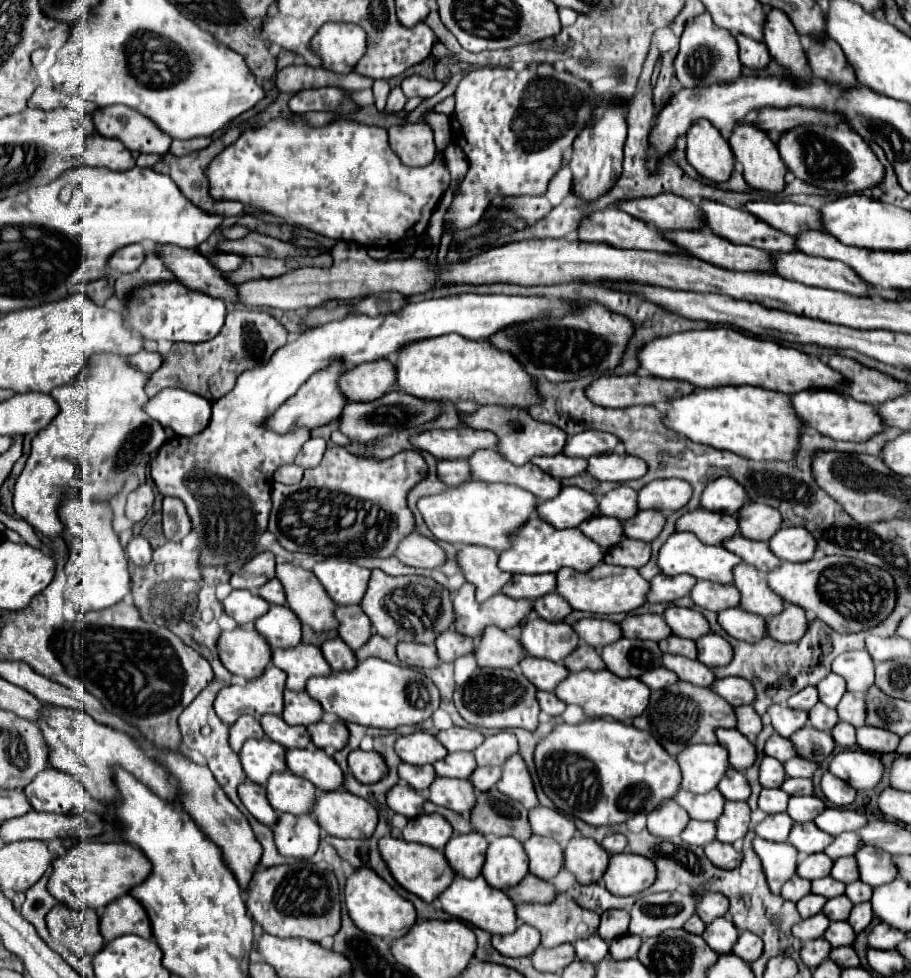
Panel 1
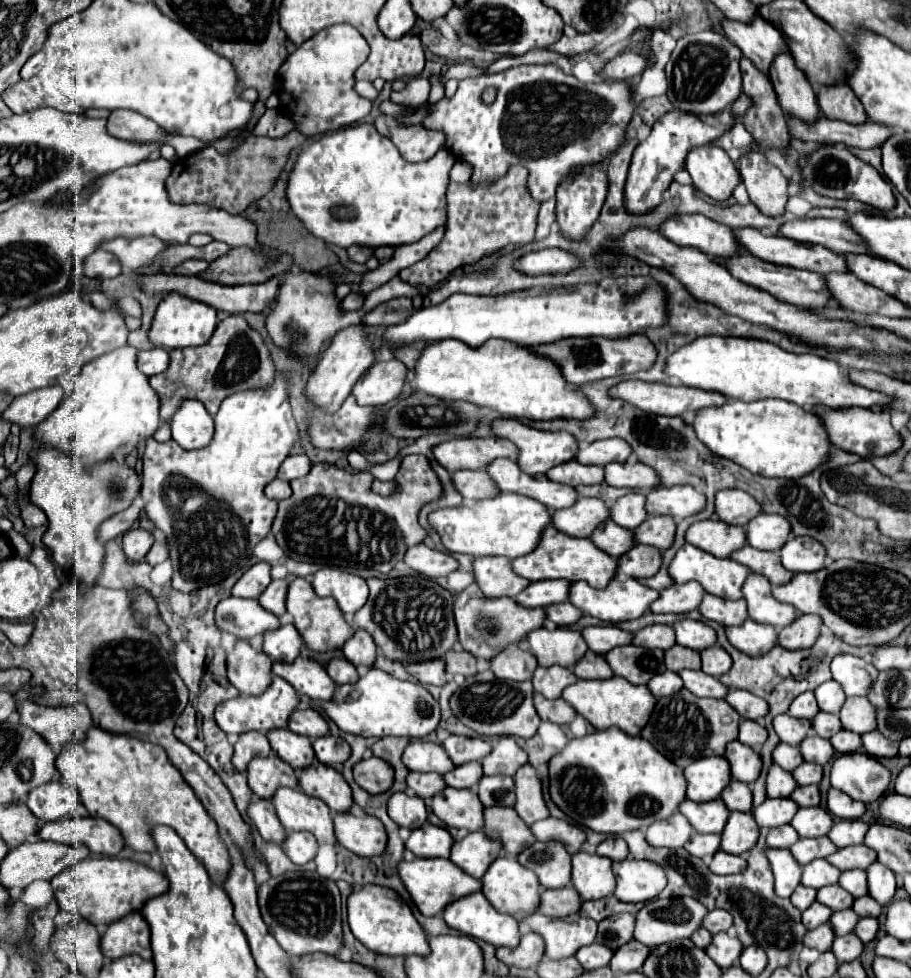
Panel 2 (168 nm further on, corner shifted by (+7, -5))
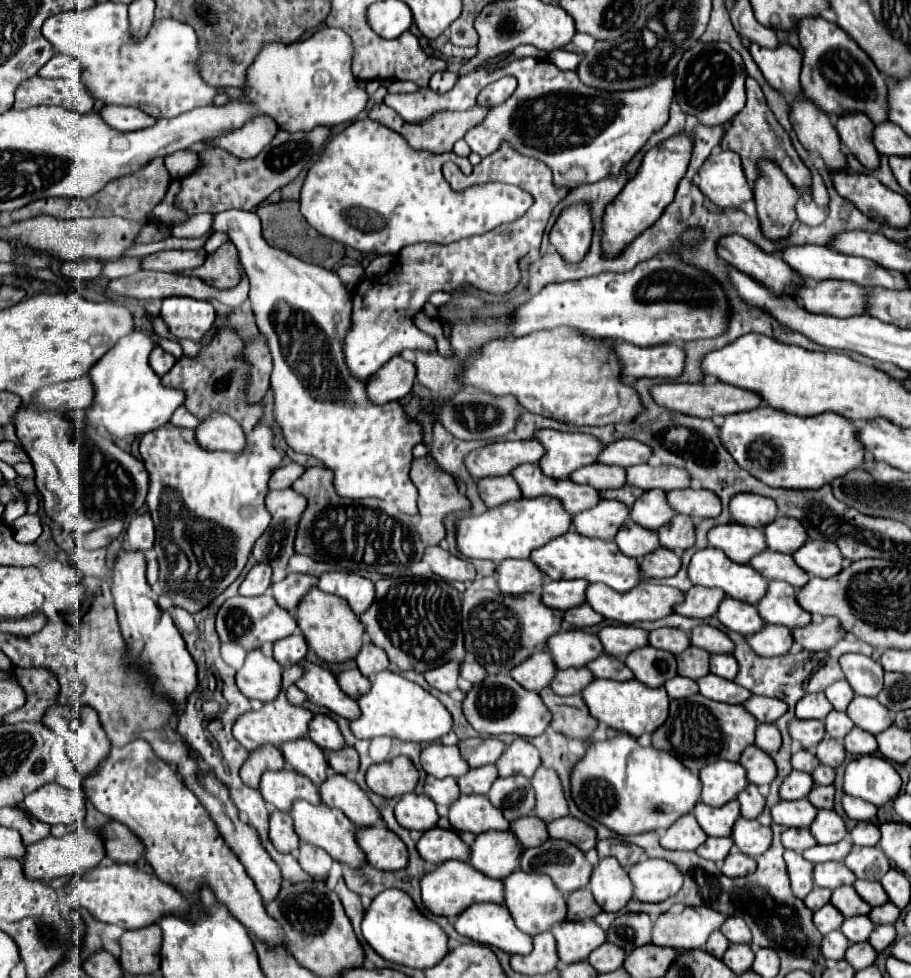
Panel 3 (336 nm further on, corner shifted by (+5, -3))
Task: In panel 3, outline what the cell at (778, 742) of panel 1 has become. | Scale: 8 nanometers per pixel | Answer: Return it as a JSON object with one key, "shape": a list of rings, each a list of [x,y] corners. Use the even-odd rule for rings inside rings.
{"shape":[[[797,749],[797,751],[791,755],[791,765],[793,765],[793,769],[797,769],[797,771],[809,773],[809,769],[817,767],[817,757],[815,757],[811,751],[807,751],[807,749]]]}

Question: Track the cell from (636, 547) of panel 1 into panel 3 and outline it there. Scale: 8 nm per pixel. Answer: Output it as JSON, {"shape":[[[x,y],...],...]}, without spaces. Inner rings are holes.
{"shape":[[[657,547],[655,551],[647,553],[641,561],[641,573],[645,577],[655,577],[655,579],[663,579],[663,577],[671,577],[679,571],[681,567],[681,557],[677,553],[673,553],[671,549],[663,549]]]}

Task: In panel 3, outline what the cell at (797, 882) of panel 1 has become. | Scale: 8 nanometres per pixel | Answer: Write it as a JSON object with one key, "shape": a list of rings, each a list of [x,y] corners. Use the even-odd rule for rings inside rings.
{"shape":[[[813,887],[813,891],[803,899],[803,903],[809,907],[809,909],[817,909],[817,907],[823,907],[827,901],[829,901],[829,895],[831,891],[829,889],[821,889],[821,887]]]}

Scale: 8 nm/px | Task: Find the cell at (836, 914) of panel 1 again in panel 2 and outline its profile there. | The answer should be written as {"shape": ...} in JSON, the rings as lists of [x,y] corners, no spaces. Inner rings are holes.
{"shape":[[[845,909],[845,911],[835,911],[831,915],[831,929],[835,931],[835,935],[847,935],[847,933],[853,933],[855,931],[855,925],[859,923],[859,915],[851,909]]]}

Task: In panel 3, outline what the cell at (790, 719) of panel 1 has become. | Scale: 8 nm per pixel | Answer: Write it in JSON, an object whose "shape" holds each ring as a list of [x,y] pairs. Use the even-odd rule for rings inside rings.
{"shape":[[[793,719],[789,721],[789,735],[793,741],[801,743],[803,749],[813,749],[825,735],[823,721],[817,719]]]}

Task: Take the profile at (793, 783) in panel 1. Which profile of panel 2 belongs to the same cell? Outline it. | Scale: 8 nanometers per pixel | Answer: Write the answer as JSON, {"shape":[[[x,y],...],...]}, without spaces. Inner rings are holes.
{"shape":[[[807,785],[807,787],[797,787],[791,793],[791,799],[799,807],[817,807],[821,803],[821,793],[819,793],[817,785]]]}

